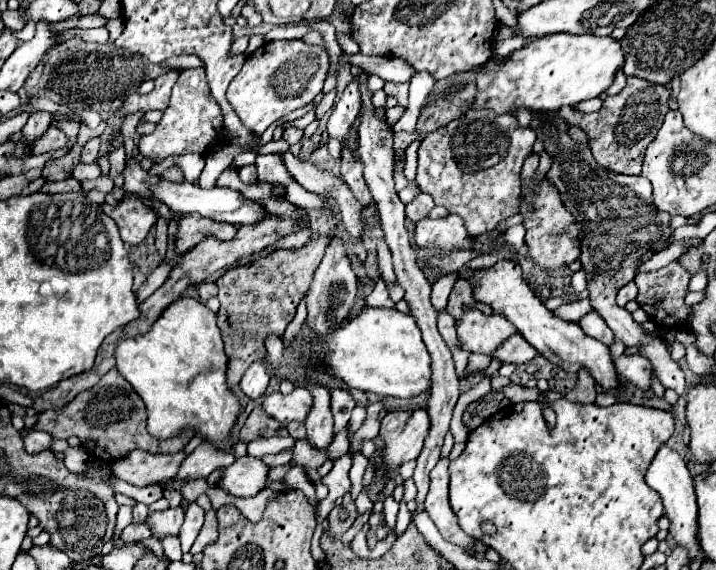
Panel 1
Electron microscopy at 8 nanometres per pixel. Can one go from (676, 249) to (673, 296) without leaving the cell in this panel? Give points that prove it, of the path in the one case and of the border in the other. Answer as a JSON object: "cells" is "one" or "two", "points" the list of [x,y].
{"cells":"two","points":[[637,275],[641,273],[650,273],[651,271],[659,270],[660,268],[663,268],[664,266],[667,266],[668,264],[677,261]]}

